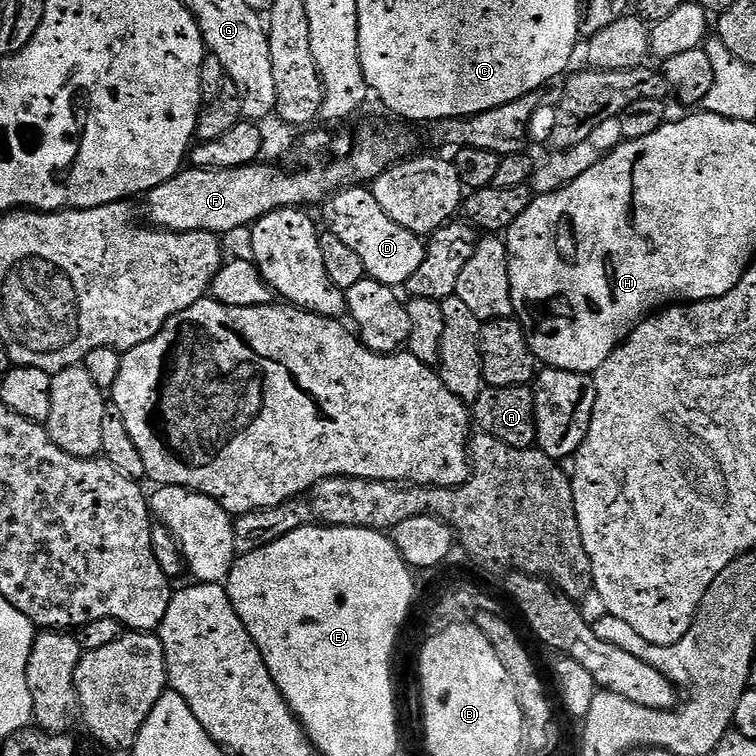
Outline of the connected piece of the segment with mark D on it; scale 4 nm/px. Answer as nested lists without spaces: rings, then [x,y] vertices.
[[[367,187],[341,188],[323,201],[323,208],[323,227],[338,234],[338,238],[342,238],[342,242],[346,242],[350,250],[358,253],[368,278],[386,285],[404,286],[407,285],[410,274],[414,274],[418,266],[422,266],[426,251],[425,241],[406,230],[406,226],[398,226],[394,218],[387,216],[386,210],[378,206],[378,198],[374,198],[374,194]]]

